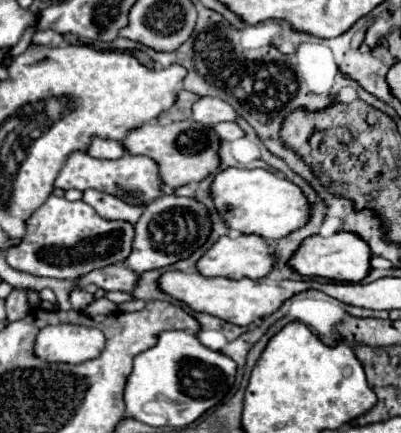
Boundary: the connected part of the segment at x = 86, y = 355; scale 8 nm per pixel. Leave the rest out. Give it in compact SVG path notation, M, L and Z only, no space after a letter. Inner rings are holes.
M44 327L36 337L34 355L46 363L79 364L98 357L105 343L104 333L96 327Z

